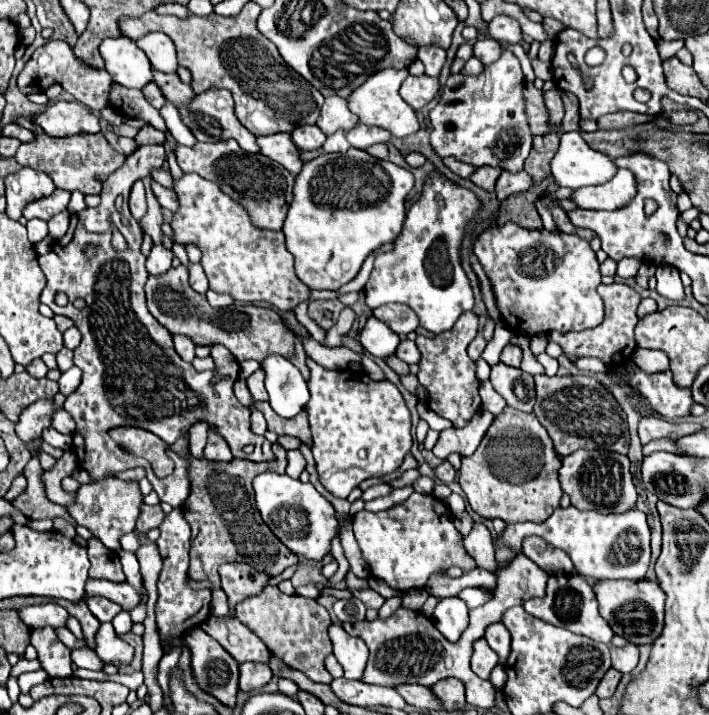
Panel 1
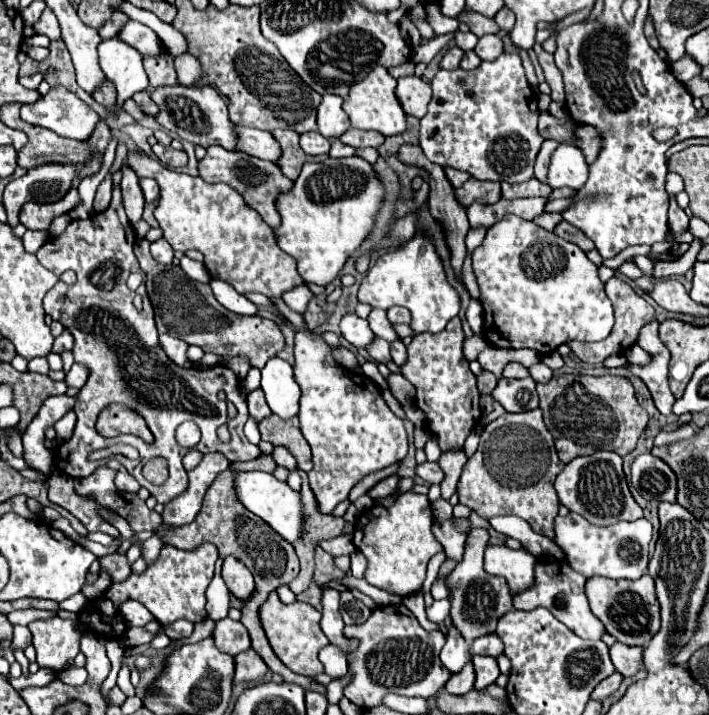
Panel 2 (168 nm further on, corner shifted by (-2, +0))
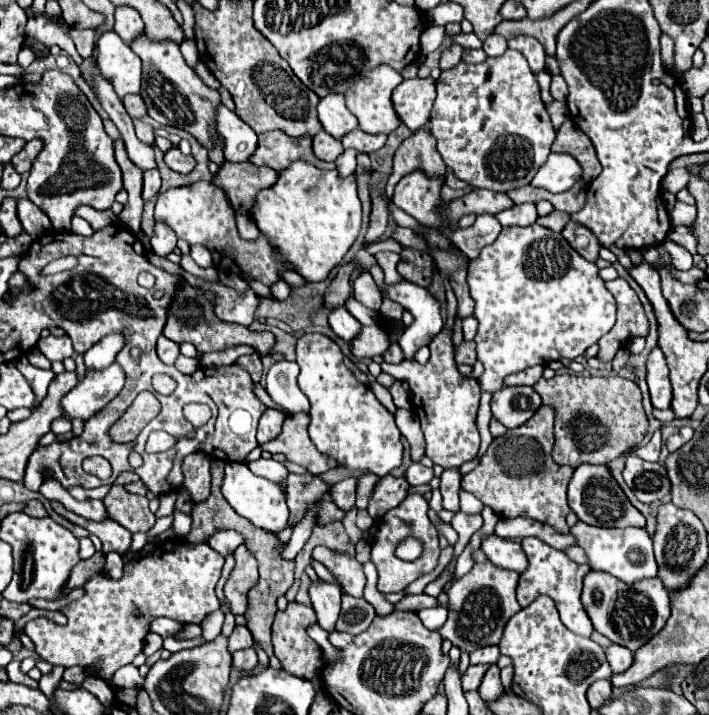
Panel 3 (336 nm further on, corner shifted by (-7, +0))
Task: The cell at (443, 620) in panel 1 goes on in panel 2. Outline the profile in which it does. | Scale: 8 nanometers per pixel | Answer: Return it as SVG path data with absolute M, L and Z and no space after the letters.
M454 627L446 635L446 645L440 653L440 661L450 671L450 675L460 673L462 667L470 661L470 647Z

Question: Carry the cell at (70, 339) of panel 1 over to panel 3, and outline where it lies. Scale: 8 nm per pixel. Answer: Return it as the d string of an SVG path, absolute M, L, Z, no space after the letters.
M49 335L47 339L39 339L39 351L49 361L63 361L65 357L73 357L73 345L67 335L63 335L63 337Z

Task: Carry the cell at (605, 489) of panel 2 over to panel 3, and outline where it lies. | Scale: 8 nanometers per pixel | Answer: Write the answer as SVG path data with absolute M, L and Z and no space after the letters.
M579 465L573 471L573 477L569 481L569 507L575 511L575 515L581 521L587 521L589 525L597 527L645 527L645 515L639 513L617 481L611 477L611 471L607 465Z

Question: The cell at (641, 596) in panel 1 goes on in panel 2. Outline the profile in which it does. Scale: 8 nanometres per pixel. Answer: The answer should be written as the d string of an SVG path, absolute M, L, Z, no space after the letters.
M644 575L636 581L590 577L586 581L586 597L588 597L590 611L602 621L606 633L610 633L620 643L646 647L660 629L660 617L658 617L660 605L658 605L654 581L650 575Z

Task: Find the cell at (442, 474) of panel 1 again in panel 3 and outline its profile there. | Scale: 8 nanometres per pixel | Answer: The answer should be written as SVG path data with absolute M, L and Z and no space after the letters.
M411 463L411 467L407 469L407 475L405 479L411 483L411 485L423 485L423 483L429 483L433 479L433 469L421 465L421 463Z

